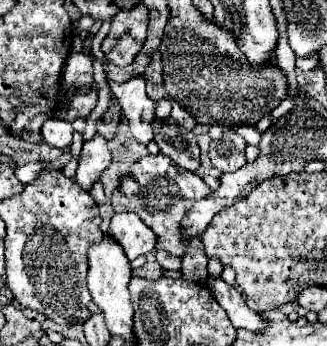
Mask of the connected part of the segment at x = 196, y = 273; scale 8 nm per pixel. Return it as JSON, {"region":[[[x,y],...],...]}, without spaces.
{"region":[[[192,239],[188,245],[184,257],[182,257],[182,279],[192,281],[192,283],[206,283],[208,279],[208,269],[206,269],[208,257],[204,255],[204,245],[200,239]]]}

